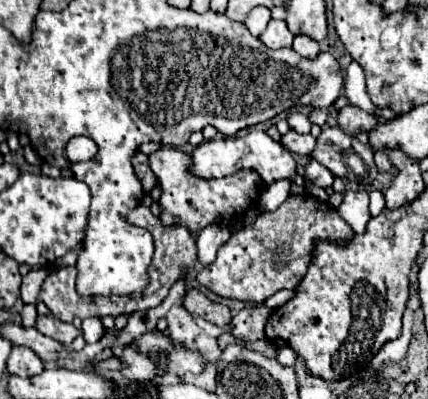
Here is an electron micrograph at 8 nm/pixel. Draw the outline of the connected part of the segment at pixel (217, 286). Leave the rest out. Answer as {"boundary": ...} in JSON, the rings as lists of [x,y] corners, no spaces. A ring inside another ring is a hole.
{"boundary":[[[289,196],[275,212],[263,212],[249,228],[241,228],[219,248],[217,260],[205,266],[197,280],[223,298],[237,298],[251,304],[263,304],[283,288],[297,288],[311,264],[313,242],[351,240],[353,230],[331,204],[321,204],[313,196]]]}

